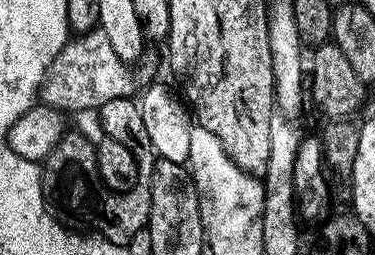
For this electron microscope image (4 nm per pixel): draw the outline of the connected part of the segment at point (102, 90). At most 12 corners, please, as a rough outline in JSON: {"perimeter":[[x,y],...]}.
{"perimeter":[[106,34],[68,39],[38,99],[94,113],[132,95]]}

